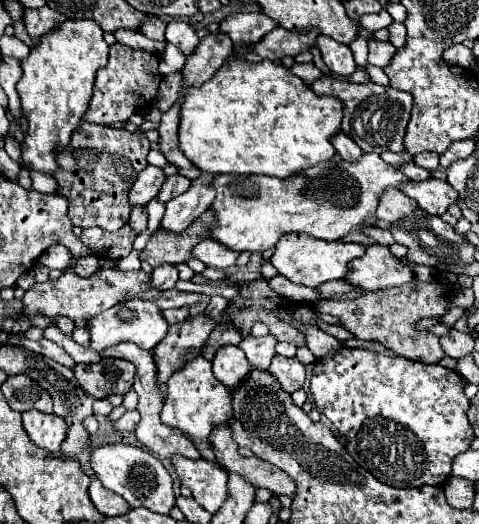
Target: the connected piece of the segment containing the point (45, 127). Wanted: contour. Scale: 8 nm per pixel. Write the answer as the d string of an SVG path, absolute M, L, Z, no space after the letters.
M70 19L60 29L44 35L30 55L22 61L22 77L16 85L22 115L28 119L28 131L22 149L22 165L28 171L52 175L56 171L56 151L62 151L72 131L82 123L92 99L96 71L108 63L108 45L102 39L102 27L90 19Z

